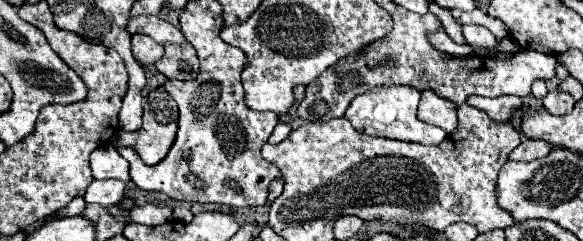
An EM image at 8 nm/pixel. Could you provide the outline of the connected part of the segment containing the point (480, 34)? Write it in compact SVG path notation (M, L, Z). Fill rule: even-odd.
M465 24L463 26L463 36L465 36L465 42L469 46L483 46L483 48L491 48L497 44L497 38L483 26L475 26L475 24Z

